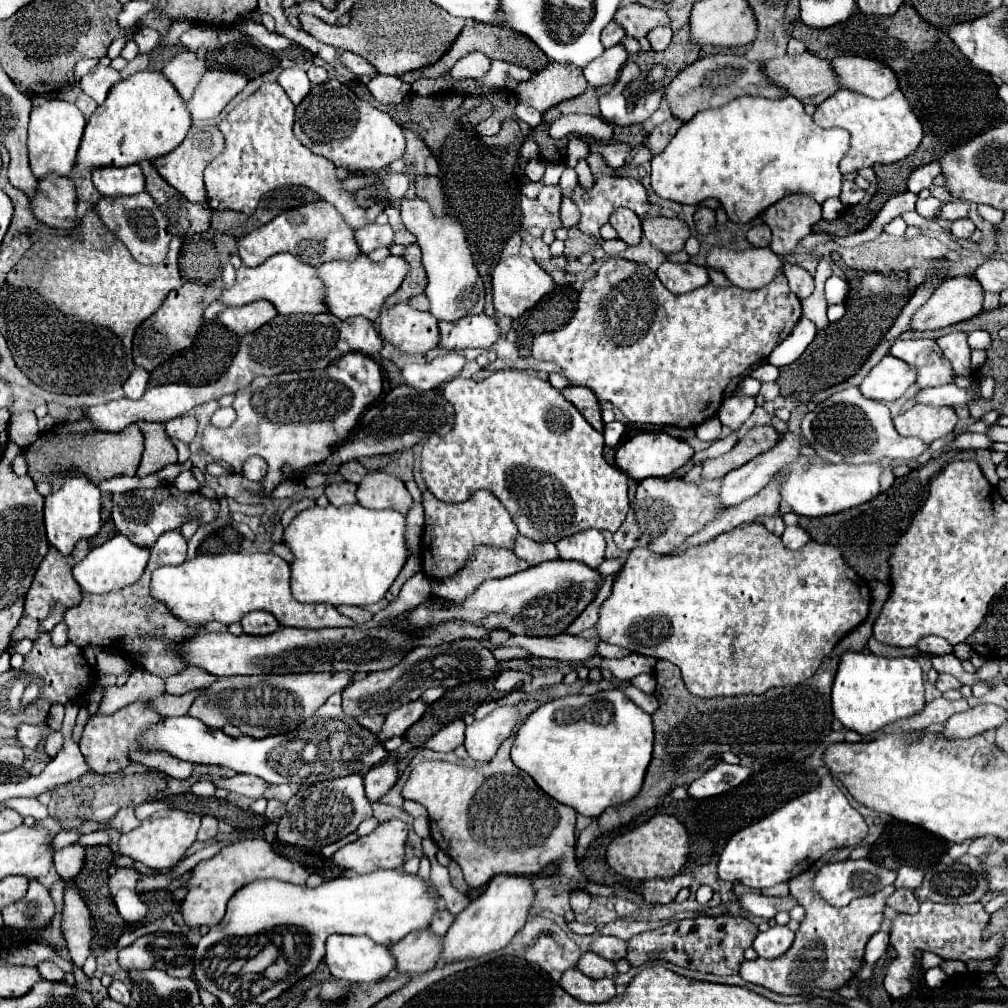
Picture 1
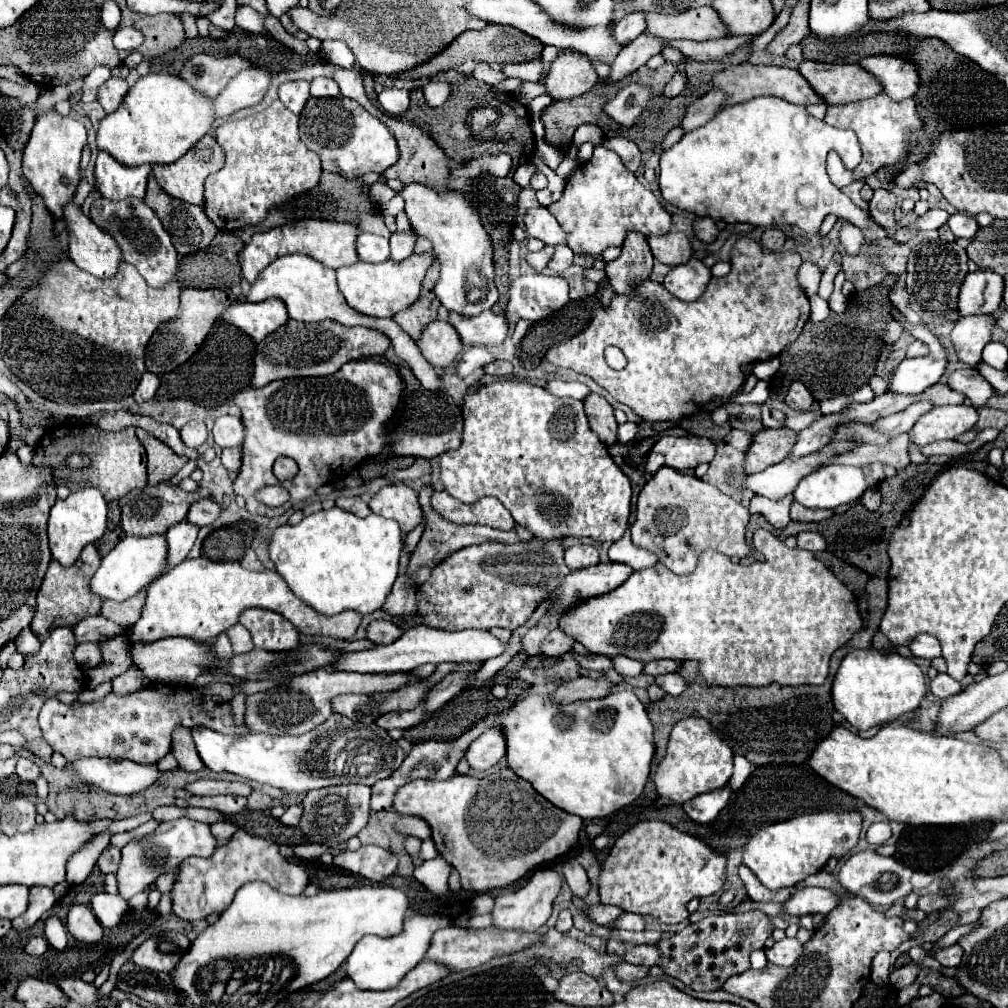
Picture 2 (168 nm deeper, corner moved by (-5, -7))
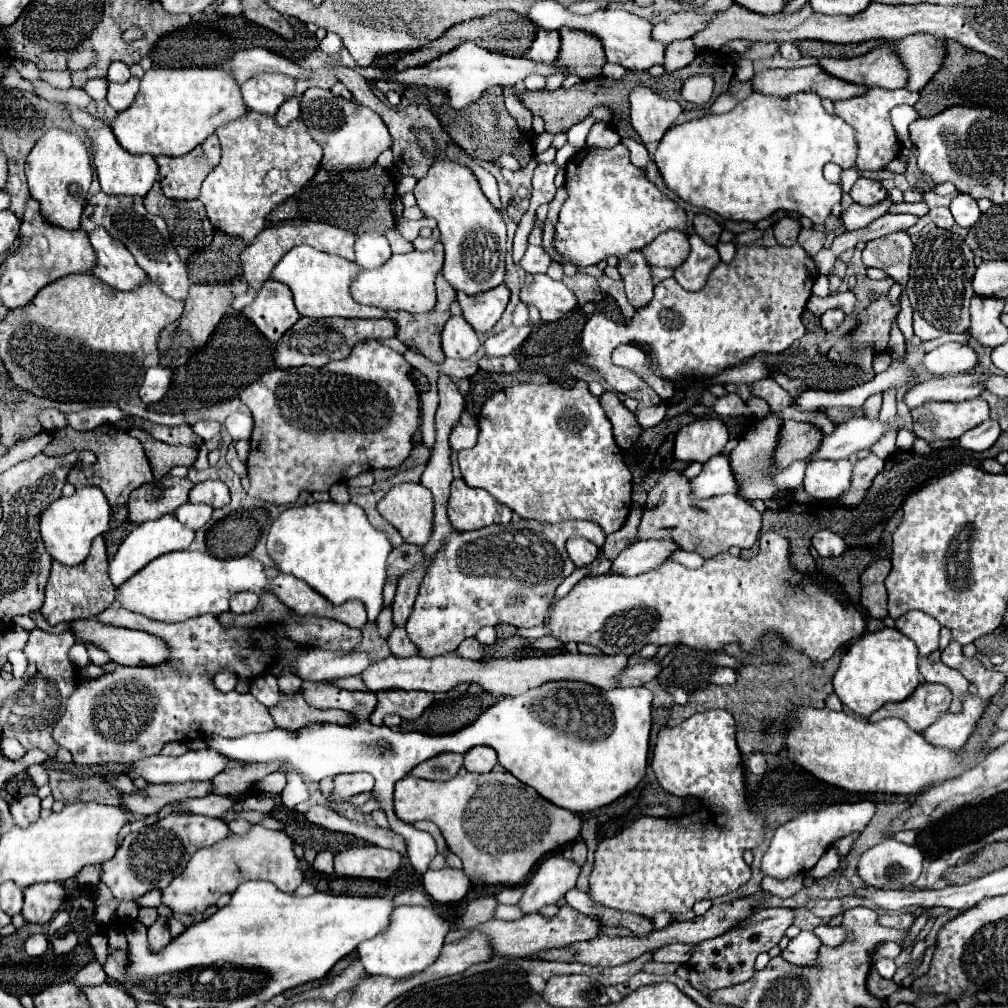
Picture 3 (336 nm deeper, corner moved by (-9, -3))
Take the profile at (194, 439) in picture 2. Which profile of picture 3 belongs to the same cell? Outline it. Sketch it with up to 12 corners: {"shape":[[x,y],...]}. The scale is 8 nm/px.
{"shape":[[200,420],[192,428],[202,440],[222,430],[220,422]]}

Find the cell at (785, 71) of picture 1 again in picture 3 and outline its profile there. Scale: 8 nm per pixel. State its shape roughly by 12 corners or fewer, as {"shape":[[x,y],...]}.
{"shape":[[892,42],[858,58],[822,58],[840,80],[896,90],[908,70]]}

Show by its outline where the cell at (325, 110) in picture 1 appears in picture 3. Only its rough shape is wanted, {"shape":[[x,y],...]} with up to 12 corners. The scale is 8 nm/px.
{"shape":[[308,88],[300,118],[322,168],[362,170],[390,148],[382,118]]}

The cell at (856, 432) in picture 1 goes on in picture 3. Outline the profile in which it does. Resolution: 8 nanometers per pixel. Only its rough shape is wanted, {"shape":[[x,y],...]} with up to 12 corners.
{"shape":[[986,420],[958,442],[966,450],[988,450],[1000,436],[1000,424]]}

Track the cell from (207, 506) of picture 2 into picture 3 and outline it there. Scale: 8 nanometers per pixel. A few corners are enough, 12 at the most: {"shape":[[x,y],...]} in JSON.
{"shape":[[206,480],[190,490],[190,502],[222,508],[230,502],[224,482]]}

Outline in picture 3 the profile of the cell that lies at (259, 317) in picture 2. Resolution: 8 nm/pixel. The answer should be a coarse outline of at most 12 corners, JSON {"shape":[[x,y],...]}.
{"shape":[[264,282],[244,308],[270,342],[300,320],[290,288]]}

